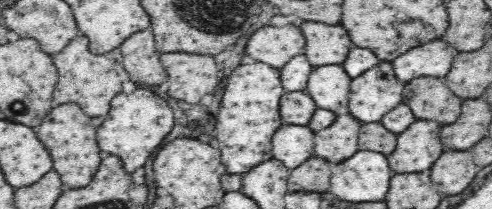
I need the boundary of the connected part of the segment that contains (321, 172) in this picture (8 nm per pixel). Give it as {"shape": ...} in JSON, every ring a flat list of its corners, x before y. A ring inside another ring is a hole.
{"shape":[[314,154,300,168,293,168,288,176,287,187,290,193,309,190,310,192,324,192,328,190,330,184,330,174,333,165,330,166,328,160,322,160,320,156]]}

